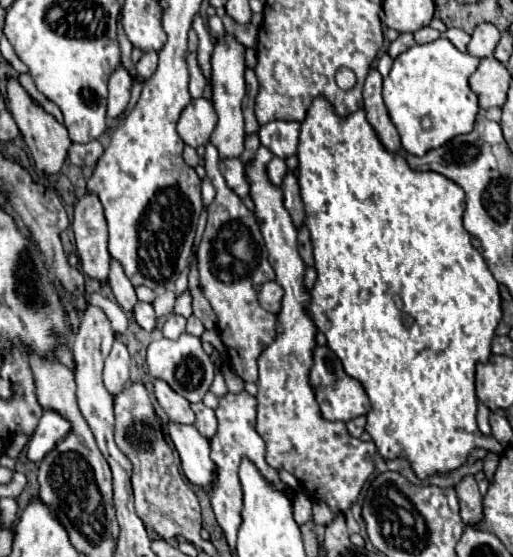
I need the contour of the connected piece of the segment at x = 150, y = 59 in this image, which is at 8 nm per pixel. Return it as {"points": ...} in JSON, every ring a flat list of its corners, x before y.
{"points":[[144,53,142,59,136,63,136,69,138,69,142,79,150,79,152,73,156,71,156,67,158,67,158,55,156,53]]}

